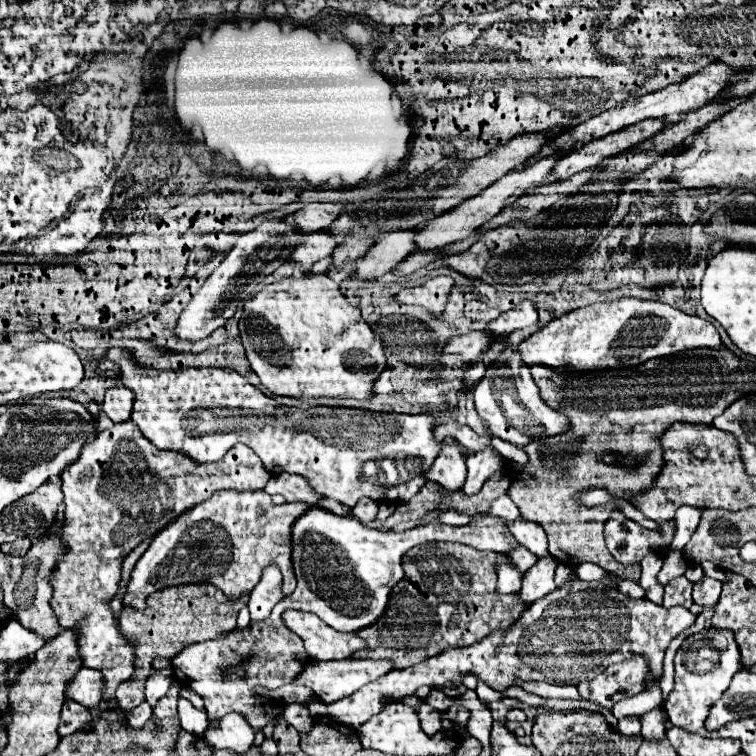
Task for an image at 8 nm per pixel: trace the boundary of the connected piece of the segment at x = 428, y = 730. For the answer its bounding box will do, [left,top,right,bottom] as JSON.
[422,711,442,735]

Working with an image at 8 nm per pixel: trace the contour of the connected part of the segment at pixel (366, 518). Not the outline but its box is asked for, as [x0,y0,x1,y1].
[352,499,378,523]

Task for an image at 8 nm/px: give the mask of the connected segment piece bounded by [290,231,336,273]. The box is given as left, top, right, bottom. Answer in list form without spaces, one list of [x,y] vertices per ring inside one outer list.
[[[326,231],[308,233],[306,241],[292,251],[292,259],[290,261],[300,265],[302,273],[308,273],[310,267],[316,261],[328,257],[334,251],[334,247],[336,247],[336,241],[334,241],[332,233],[326,233]]]

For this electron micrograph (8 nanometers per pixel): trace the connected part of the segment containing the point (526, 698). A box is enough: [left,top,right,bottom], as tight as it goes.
[511,686,544,707]

